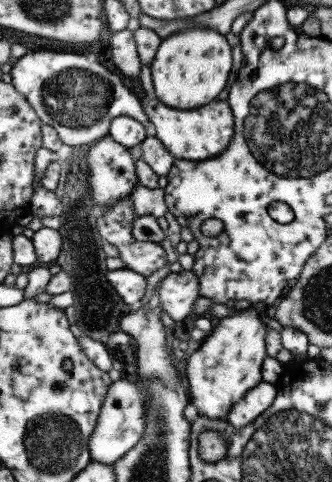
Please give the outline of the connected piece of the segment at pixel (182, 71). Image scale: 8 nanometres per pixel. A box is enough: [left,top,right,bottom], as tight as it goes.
[149,29,231,110]

